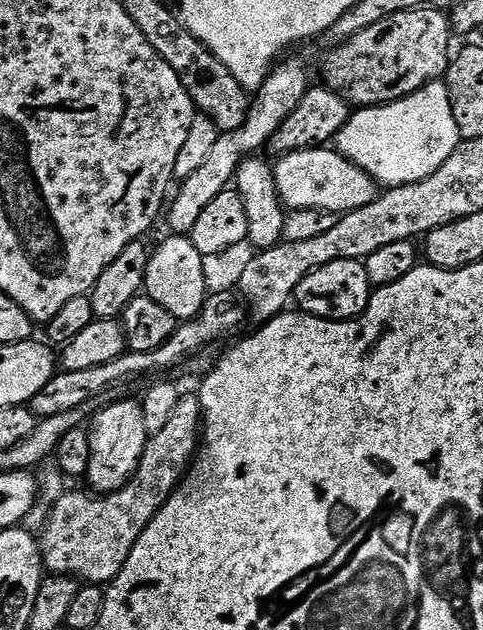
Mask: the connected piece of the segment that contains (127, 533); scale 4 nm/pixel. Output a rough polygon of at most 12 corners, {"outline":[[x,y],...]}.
{"outline":[[182,393],[137,471],[110,494],[73,490],[39,534],[49,574],[119,576],[186,477],[203,430]]}

